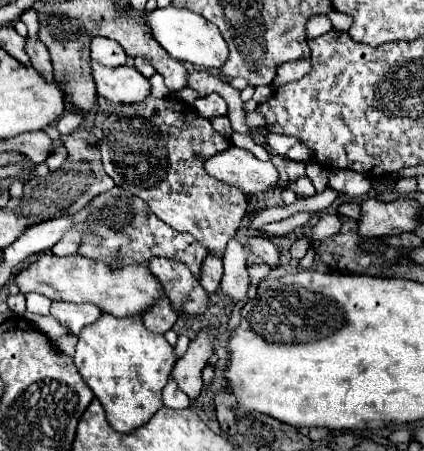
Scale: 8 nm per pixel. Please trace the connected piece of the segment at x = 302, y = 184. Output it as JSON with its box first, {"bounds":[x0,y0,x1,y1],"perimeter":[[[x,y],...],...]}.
{"bounds":[291,178,317,198],"perimeter":[[[299,178],[297,182],[291,182],[291,190],[299,192],[299,194],[301,194],[301,196],[305,196],[305,198],[309,198],[309,196],[315,196],[315,194],[317,194],[317,190],[315,190],[315,186],[311,184],[311,180],[309,180],[309,178]]]}

